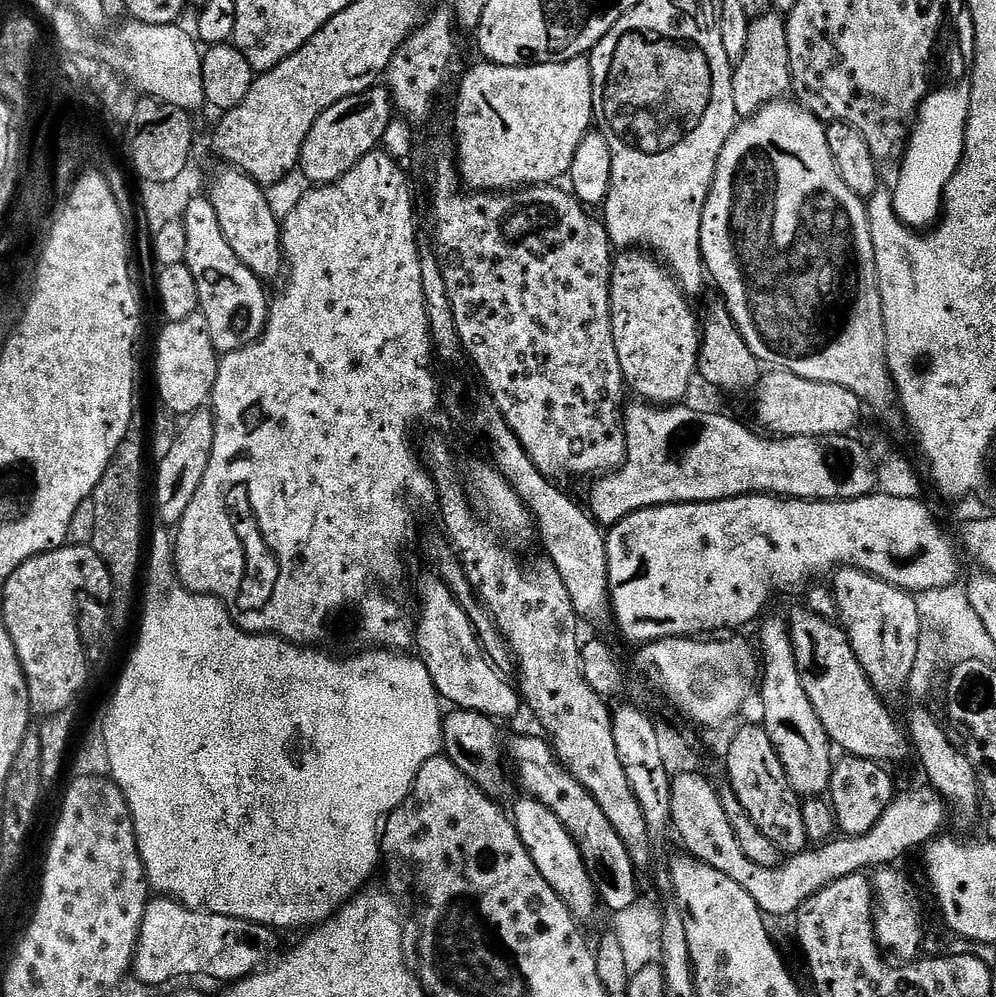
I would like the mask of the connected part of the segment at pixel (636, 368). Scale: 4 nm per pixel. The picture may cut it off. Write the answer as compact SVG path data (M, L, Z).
M624 254L615 261L612 276L612 333L622 362L627 383L636 387L641 401L650 405L679 405L683 396L692 388L692 379L698 376L697 364L702 341L701 325L696 325L696 316L688 305L685 289L672 272L659 259L651 255Z

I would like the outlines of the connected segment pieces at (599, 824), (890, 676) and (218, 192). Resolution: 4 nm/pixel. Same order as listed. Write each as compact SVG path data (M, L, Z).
M543 735L540 736L524 736L514 748L514 756L520 763L520 780L536 788L535 797L558 816L579 844L587 861L588 871L598 881L599 899L603 907L608 907L609 913L612 914L626 910L634 905L641 895L640 888L636 885L638 869L631 860L623 839L618 836L617 830L610 824L610 819L603 813L602 806L560 763L552 744Z
M853 566L837 569L832 580L839 615L854 624L854 632L849 633L850 644L860 657L872 687L883 699L898 699L909 685L918 656L921 614L916 596Z
M220 166L208 184L206 198L214 206L214 214L218 214L218 226L222 226L226 242L230 242L230 250L234 250L240 261L261 281L269 282L279 272L281 275L286 265L282 227L276 221L276 212L264 192L267 191L240 169Z

